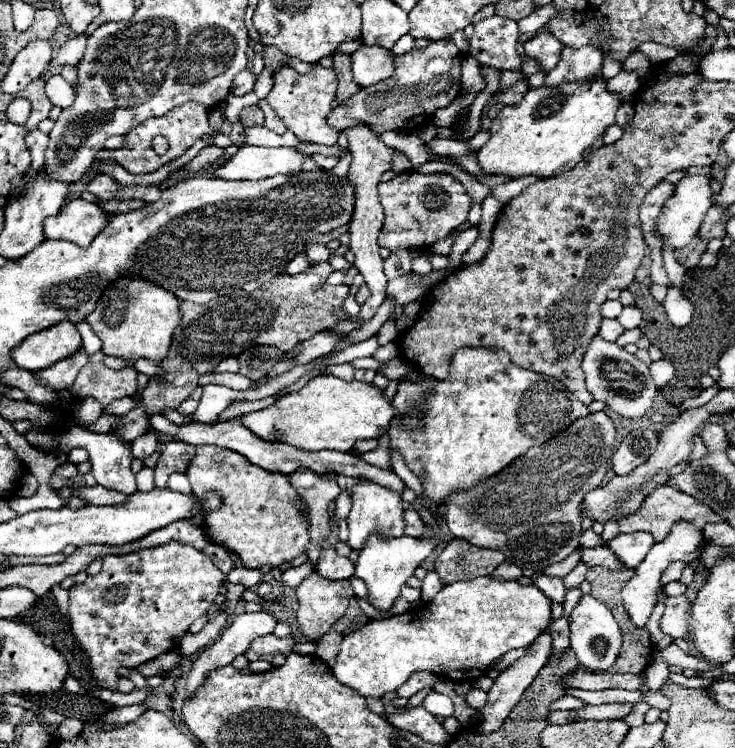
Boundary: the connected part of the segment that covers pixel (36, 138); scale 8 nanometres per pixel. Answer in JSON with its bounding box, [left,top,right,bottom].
[27,130,47,170]

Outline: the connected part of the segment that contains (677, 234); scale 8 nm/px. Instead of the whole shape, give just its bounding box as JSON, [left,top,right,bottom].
[657,174,713,250]

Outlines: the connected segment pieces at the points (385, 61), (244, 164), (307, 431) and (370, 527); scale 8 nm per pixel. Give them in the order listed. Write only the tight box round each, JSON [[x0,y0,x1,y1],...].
[[351,44,393,86],[215,146,305,180],[241,376,395,452],[349,478,405,550]]

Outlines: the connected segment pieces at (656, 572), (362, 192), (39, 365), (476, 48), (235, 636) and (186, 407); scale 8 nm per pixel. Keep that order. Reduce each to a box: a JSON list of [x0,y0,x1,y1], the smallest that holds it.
[[623,520,705,626],[345,124,393,320],[13,322,81,370],[469,16,521,70],[187,612,277,696],[177,386,203,414]]

